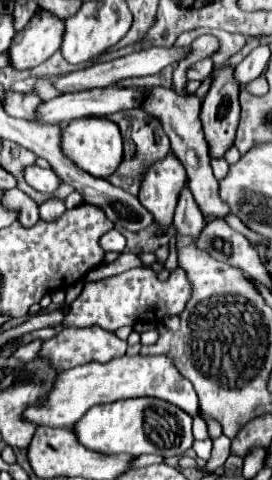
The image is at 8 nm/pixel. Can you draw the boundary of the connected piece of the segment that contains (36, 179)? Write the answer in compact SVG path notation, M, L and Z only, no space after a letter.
M35 164L25 168L25 180L27 180L29 186L33 186L35 190L45 192L45 194L53 194L61 184L59 176L53 170L49 170L49 168L43 170L43 168L35 166Z

